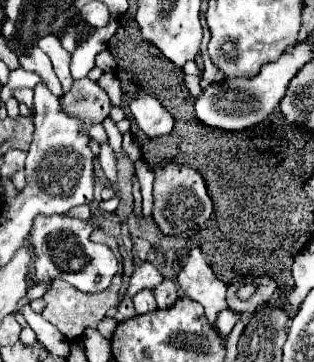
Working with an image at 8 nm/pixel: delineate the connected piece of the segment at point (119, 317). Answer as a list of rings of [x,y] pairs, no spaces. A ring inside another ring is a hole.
[[[123,298],[119,308],[117,308],[117,314],[115,314],[115,320],[117,322],[123,322],[127,318],[133,318],[135,316],[135,308],[133,308],[133,298]]]

